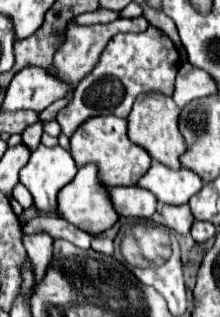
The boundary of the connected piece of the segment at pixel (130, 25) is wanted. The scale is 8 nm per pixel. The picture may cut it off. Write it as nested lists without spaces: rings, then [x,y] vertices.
[[[140,16],[140,18],[118,18],[118,20],[110,22],[110,24],[90,24],[90,26],[74,24],[70,20],[68,26],[64,28],[64,40],[60,42],[60,46],[56,50],[54,68],[50,70],[50,74],[64,80],[64,82],[68,82],[68,84],[78,84],[96,66],[102,50],[112,40],[112,36],[116,36],[120,32],[144,32],[148,26],[150,24],[146,22],[144,16]]]

